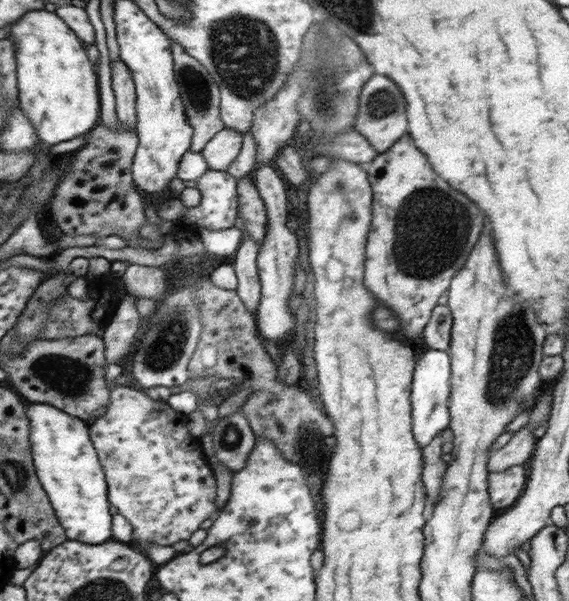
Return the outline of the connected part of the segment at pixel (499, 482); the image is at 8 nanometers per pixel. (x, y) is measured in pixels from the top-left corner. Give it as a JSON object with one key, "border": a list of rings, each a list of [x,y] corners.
{"border":[[[517,465],[503,472],[489,473],[489,499],[496,509],[511,508],[528,481],[528,467]]]}

